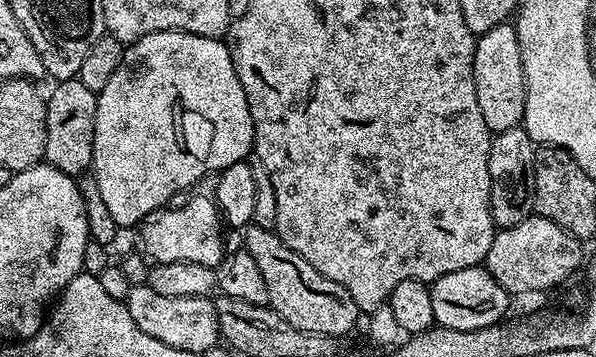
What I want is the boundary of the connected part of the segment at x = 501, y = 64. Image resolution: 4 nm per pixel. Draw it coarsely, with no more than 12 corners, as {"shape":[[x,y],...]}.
{"shape":[[514,23],[476,39],[473,82],[491,133],[522,125]]}

